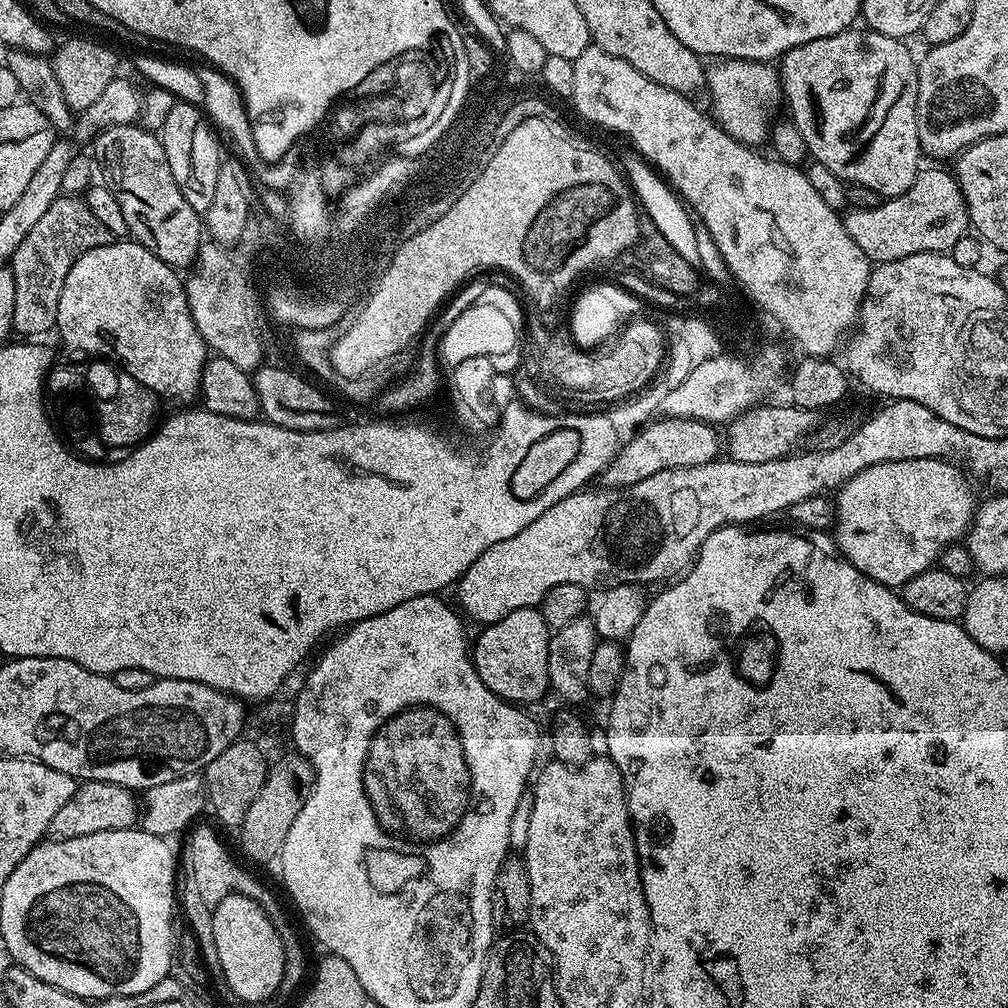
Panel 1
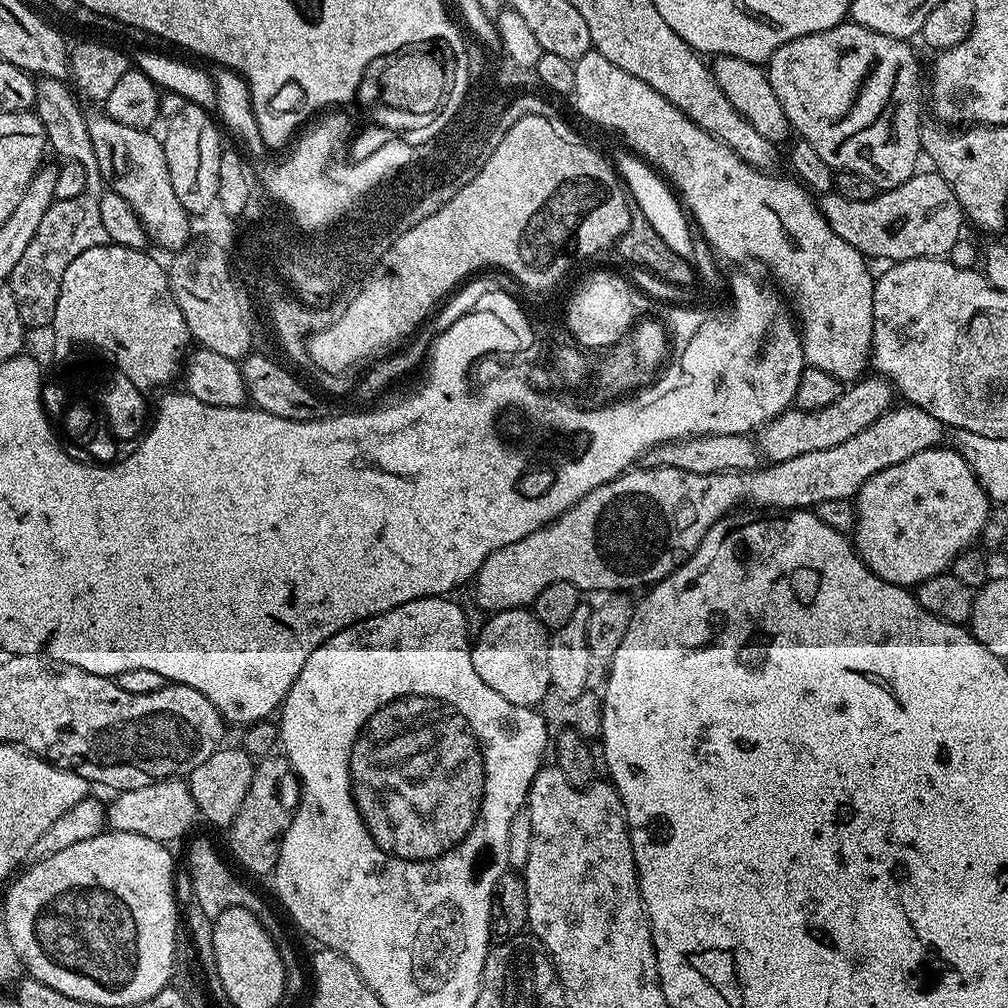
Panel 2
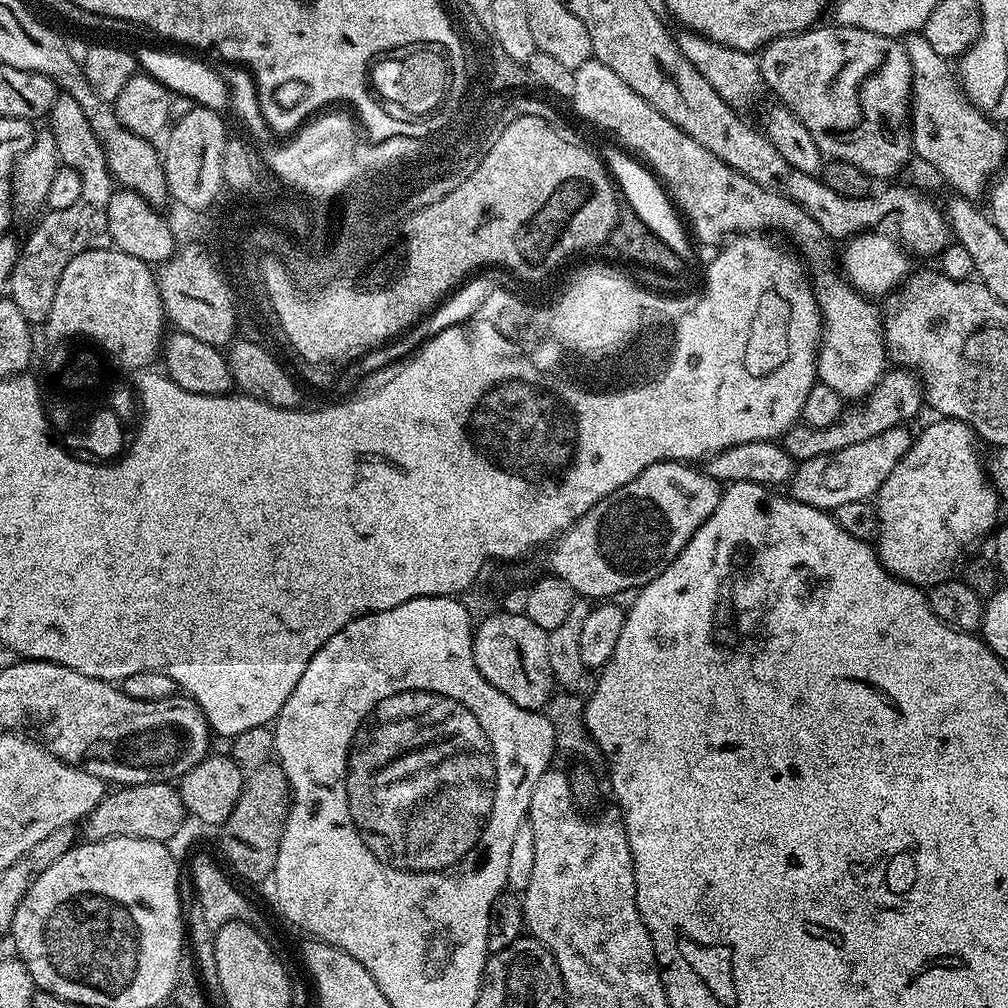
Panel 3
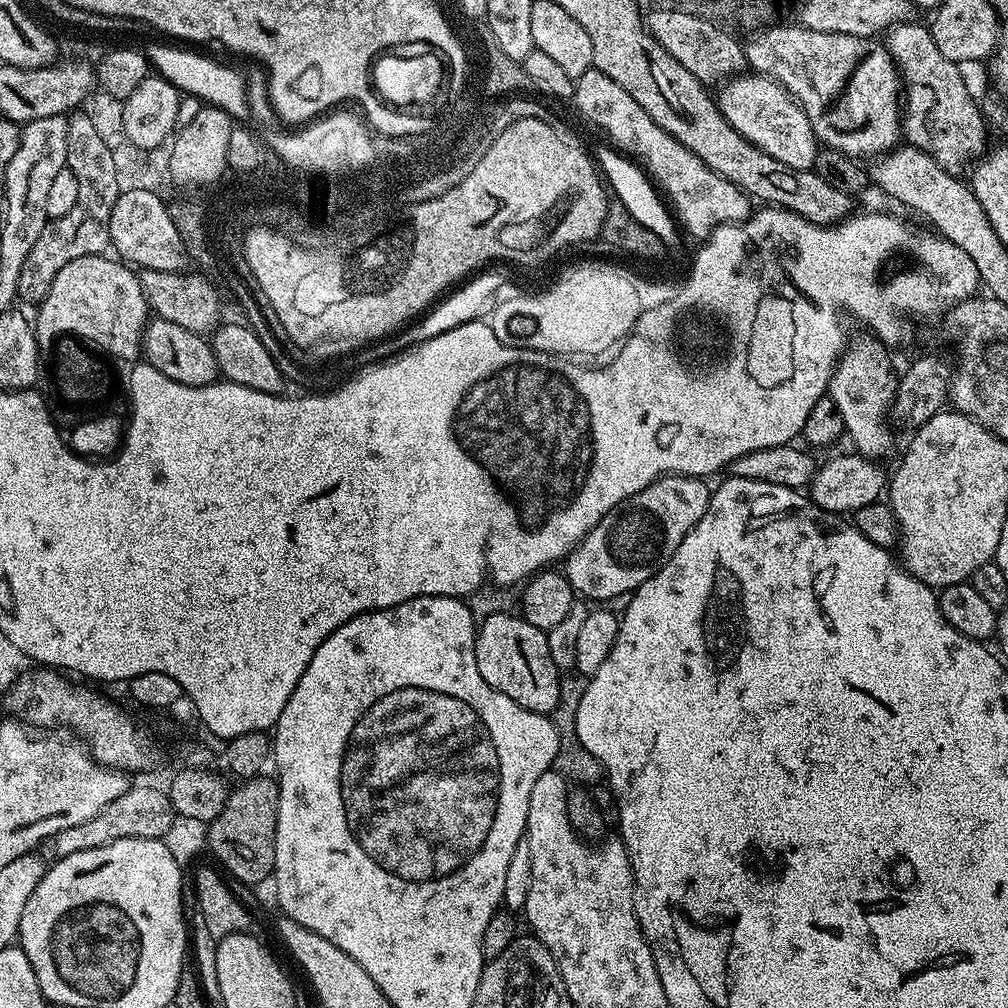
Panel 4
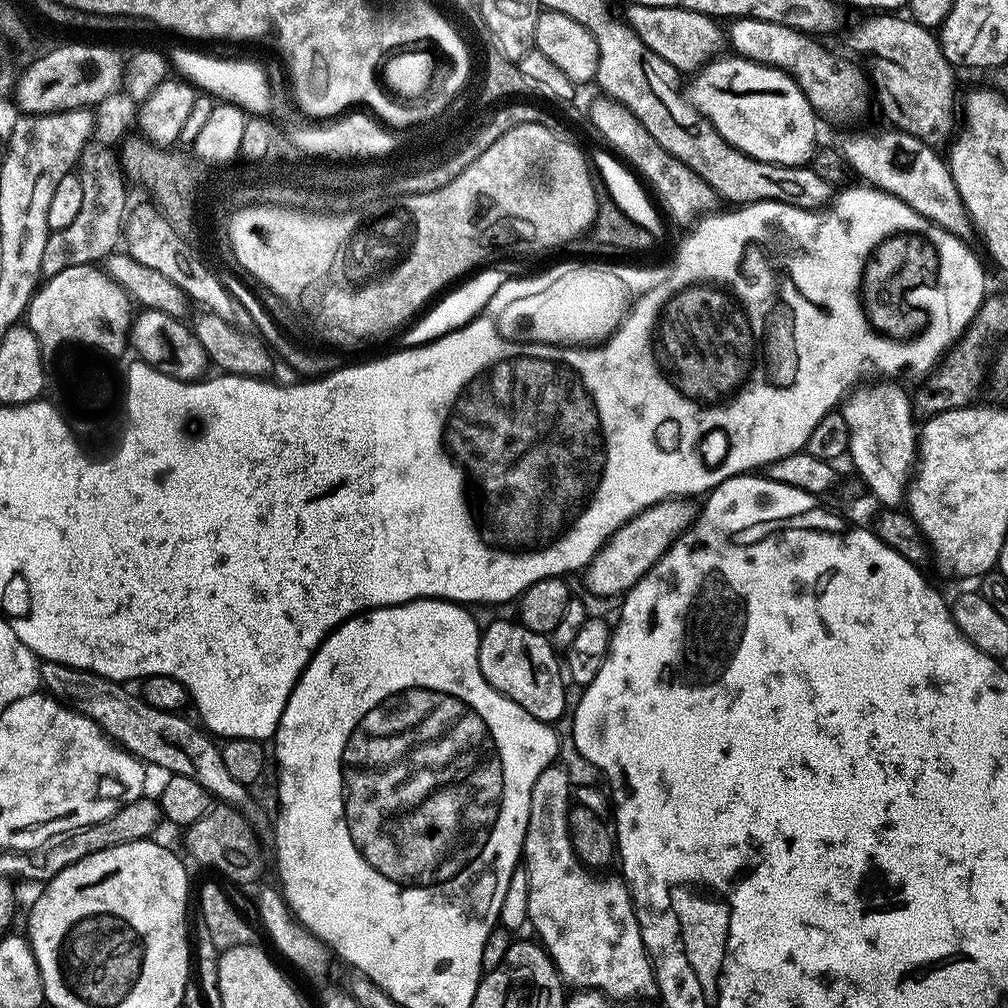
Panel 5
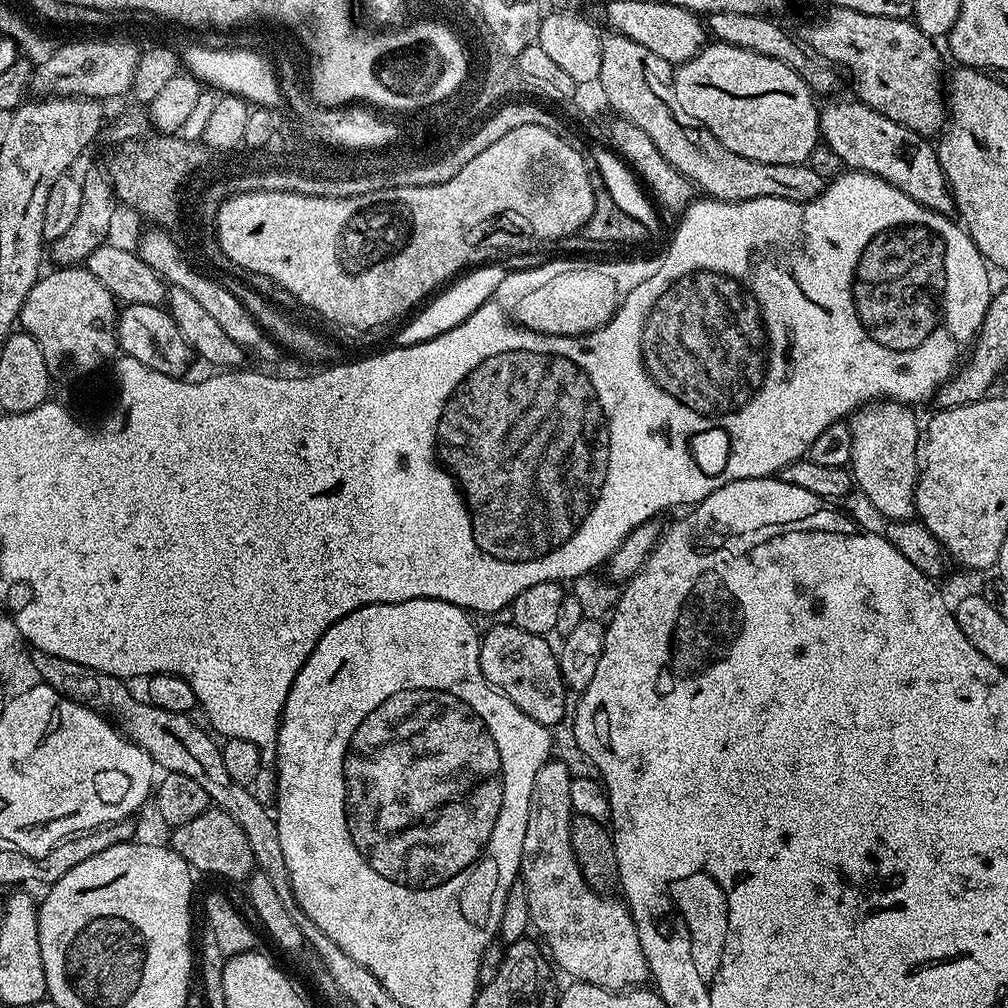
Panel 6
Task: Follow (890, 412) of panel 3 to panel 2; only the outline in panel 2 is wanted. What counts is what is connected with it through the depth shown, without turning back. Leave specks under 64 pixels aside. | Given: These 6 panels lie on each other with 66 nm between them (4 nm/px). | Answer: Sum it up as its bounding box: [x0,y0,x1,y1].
[755,374,893,464]

